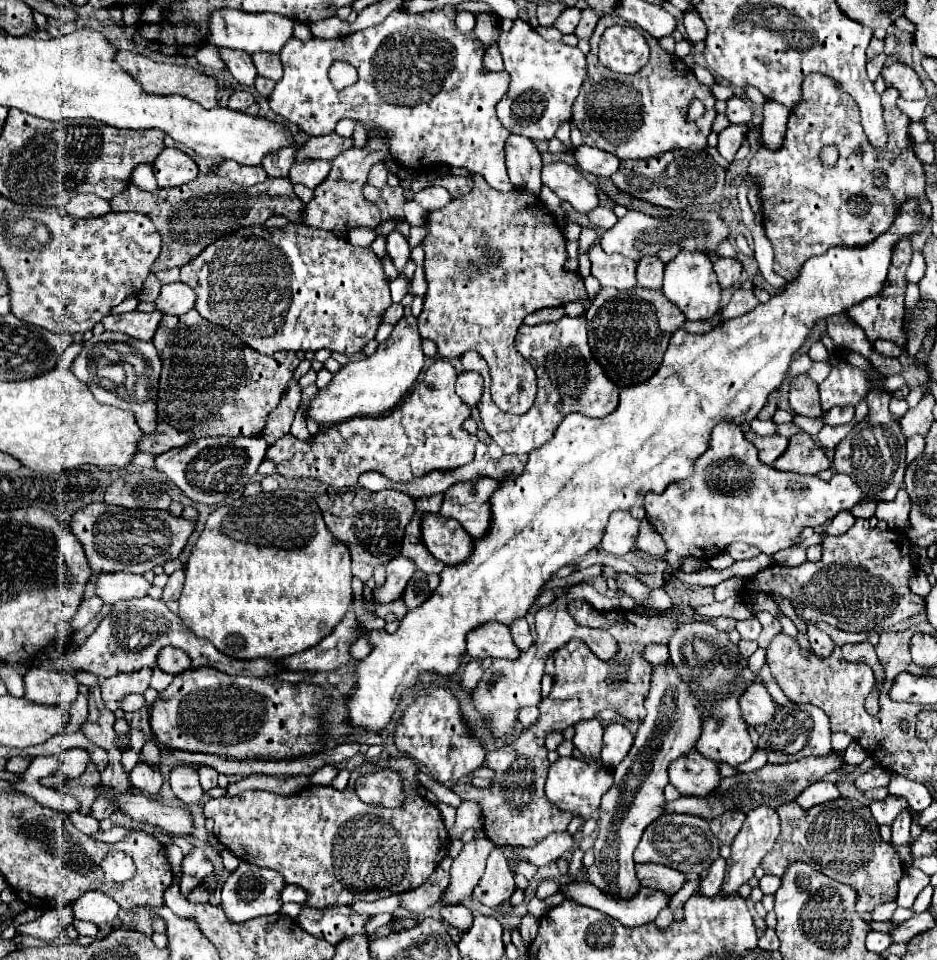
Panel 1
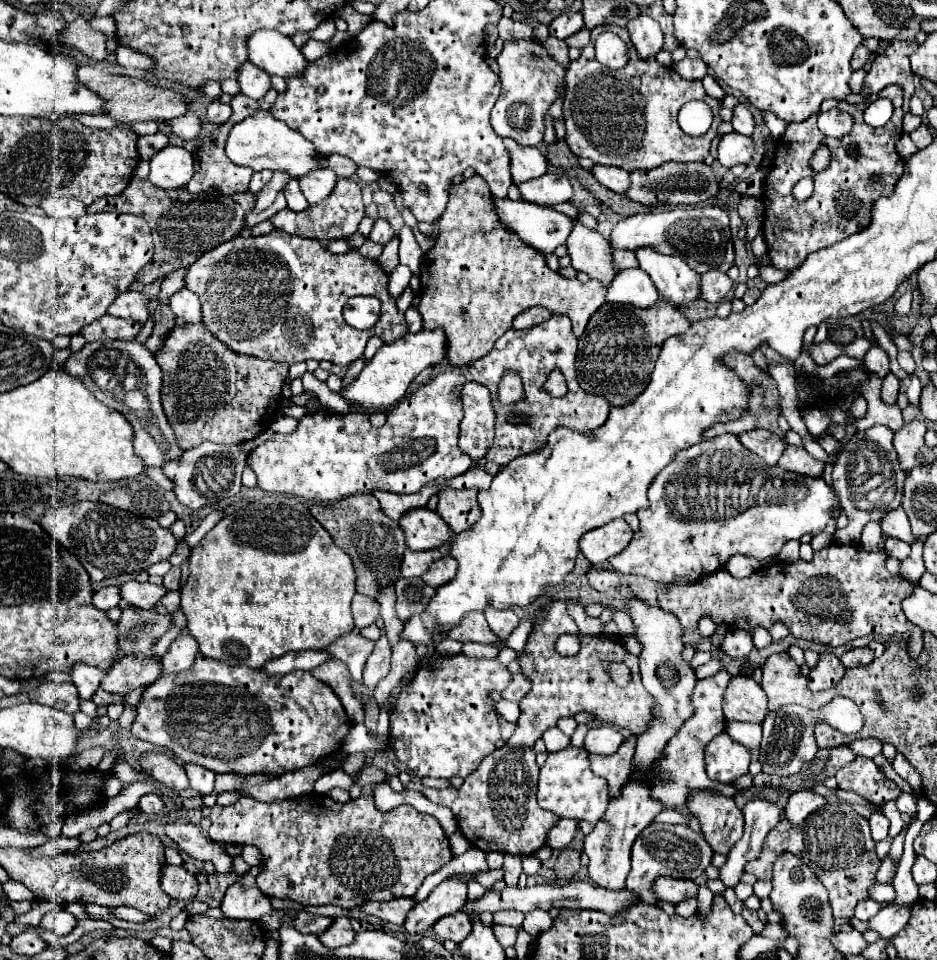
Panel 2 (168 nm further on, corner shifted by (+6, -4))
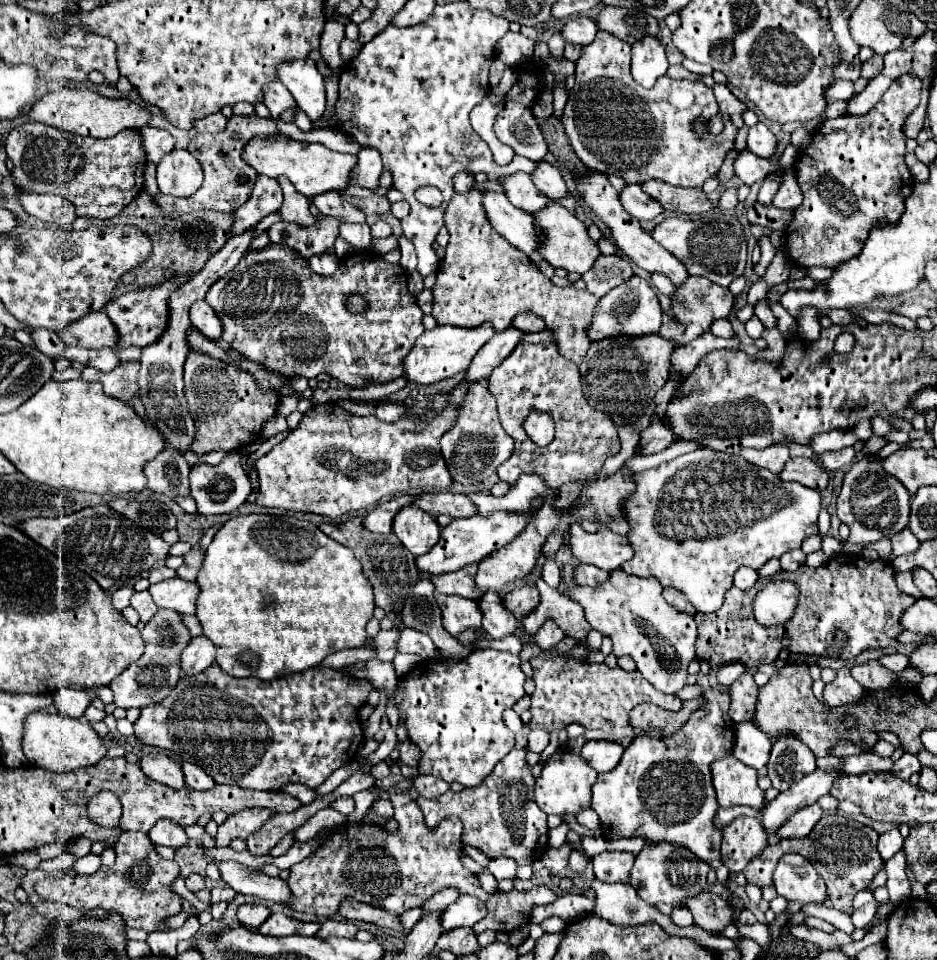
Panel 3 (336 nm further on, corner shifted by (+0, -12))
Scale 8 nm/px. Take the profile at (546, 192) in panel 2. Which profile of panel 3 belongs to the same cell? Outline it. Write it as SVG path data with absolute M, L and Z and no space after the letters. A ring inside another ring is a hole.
M514 172L510 176L504 176L502 180L498 180L500 186L504 188L504 194L508 196L508 200L520 208L530 212L538 212L538 208L544 208L550 200L546 200L546 196L542 196L542 192L538 192L538 188L534 188L530 174L526 172Z

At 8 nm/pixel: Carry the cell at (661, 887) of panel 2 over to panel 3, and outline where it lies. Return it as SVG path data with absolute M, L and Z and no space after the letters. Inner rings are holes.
M700 892L694 900L686 900L684 906L692 912L694 922L710 934L722 934L734 920L734 908L712 892Z

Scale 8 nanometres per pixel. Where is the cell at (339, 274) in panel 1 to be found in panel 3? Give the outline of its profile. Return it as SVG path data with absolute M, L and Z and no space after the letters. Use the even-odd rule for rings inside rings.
M270 244L268 248L264 248L262 252L246 252L242 256L242 260L238 262L238 266L234 268L234 272L230 272L230 276L224 276L222 280L218 280L210 292L206 294L206 302L210 306L214 306L214 310L218 312L218 316L222 316L222 322L226 324L226 332L222 336L224 342L228 342L230 348L238 350L242 356L250 356L250 360L258 360L260 364L266 364L268 368L274 368L286 376L304 376L304 378L316 378L318 374L328 374L336 380L340 380L342 384L350 386L350 388L366 388L370 382L378 382L378 384L386 384L392 382L396 378L400 378L404 374L404 358L410 352L410 348L414 346L416 338L424 332L422 326L422 316L424 312L420 310L420 306L416 304L416 298L408 292L408 274L400 264L388 264L382 256L362 256L360 260L344 260L338 268L338 272L334 276L318 276L314 272L310 272L310 268L306 268L306 260L302 256L298 256L296 252L290 252L290 248L282 246L282 244ZM350 292L360 292L364 294L364 298L368 300L368 312L362 316L354 316L344 308L344 296ZM236 318L256 318L250 324L236 324Z

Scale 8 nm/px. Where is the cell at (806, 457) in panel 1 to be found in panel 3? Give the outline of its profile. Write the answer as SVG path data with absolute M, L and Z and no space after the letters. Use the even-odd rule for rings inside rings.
M790 458L780 478L784 482L800 482L808 488L818 488L820 492L828 486L828 472L810 458Z

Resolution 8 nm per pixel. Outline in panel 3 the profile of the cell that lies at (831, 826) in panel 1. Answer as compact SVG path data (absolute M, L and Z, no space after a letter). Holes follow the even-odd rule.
M824 814L818 820L818 824L814 826L814 832L810 832L810 836L806 836L802 840L780 840L778 844L770 844L758 858L754 858L744 868L744 876L748 878L750 884L756 884L760 888L770 886L772 872L774 872L780 856L788 854L788 852L802 854L802 856L810 858L810 862L814 864L818 874L824 878L832 906L844 912L850 908L856 892L864 890L872 882L872 878L880 872L880 868L884 866L884 860L880 858L880 854L876 850L876 842L878 842L878 834L872 828L868 828L856 820L850 820L850 818L842 818L836 814Z

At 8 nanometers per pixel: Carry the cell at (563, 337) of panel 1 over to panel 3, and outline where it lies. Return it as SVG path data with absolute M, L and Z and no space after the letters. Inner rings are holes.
M546 330L526 334L526 340L522 340L522 344L518 344L518 348L492 370L488 390L496 398L500 422L506 434L514 438L514 452L510 460L498 468L498 478L510 486L520 478L520 474L538 474L546 486L556 490L566 482L594 474L606 458L620 450L616 424L608 414L596 412L586 402L578 366L558 354L556 344ZM534 410L550 414L556 424L556 438L544 448L536 446L522 426L526 416Z

